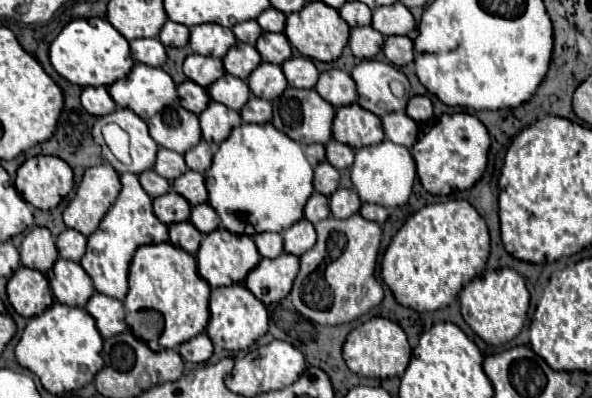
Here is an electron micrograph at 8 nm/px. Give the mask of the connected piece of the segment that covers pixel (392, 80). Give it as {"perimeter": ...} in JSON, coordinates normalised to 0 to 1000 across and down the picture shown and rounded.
{"perimeter":[[[610,151],[593,196],[603,211],[603,261],[627,276],[640,296],[657,281],[684,276],[691,251],[688,219],[693,206],[664,161],[640,151]]]}

